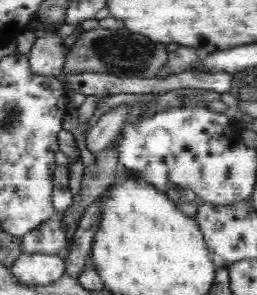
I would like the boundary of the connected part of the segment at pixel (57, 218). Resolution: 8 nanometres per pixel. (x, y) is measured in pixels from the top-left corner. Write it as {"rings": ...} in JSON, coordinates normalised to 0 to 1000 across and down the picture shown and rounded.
{"rings":[[[214,722],[206,739],[93,793],[74,837],[89,861],[233,864],[265,834],[265,817],[257,773],[241,769],[241,732]]]}

